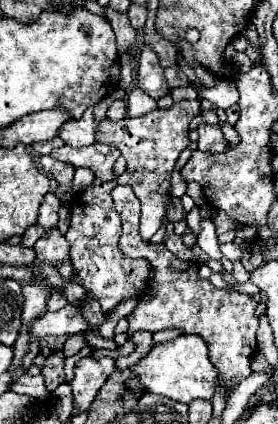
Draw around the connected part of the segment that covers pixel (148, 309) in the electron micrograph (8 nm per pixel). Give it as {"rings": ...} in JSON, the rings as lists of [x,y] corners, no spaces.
{"rings":[[[118,185],[112,191],[112,199],[116,203],[116,211],[122,217],[122,237],[120,249],[126,257],[145,258],[154,267],[154,277],[150,279],[150,293],[142,295],[136,309],[128,315],[128,331],[126,335],[132,337],[136,331],[162,331],[168,327],[176,327],[182,333],[196,333],[200,335],[210,349],[210,361],[220,371],[220,385],[234,383],[236,387],[242,379],[246,379],[250,369],[250,357],[256,351],[256,329],[258,319],[254,315],[256,301],[248,295],[240,295],[234,289],[216,289],[210,281],[200,281],[198,269],[194,269],[194,261],[182,261],[172,255],[164,245],[152,245],[142,241],[138,233],[140,221],[140,201],[134,195],[132,187]]]}

